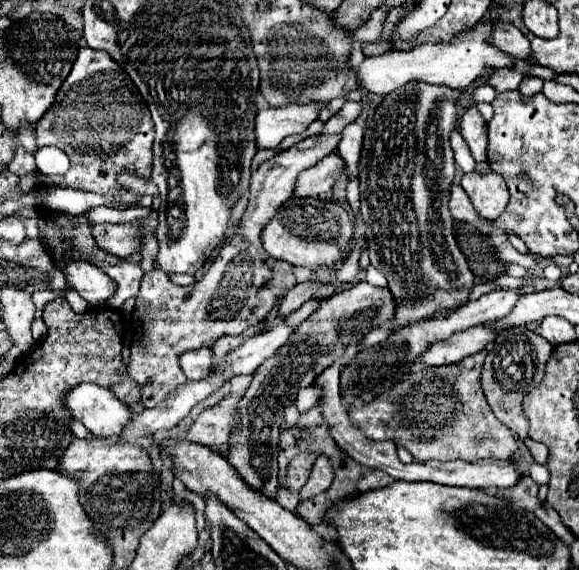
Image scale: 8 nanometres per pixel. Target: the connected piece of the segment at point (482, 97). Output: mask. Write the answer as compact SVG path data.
M484 84L484 86L478 86L478 88L474 90L472 98L474 98L476 102L492 102L492 100L496 98L496 94L498 94L498 92L496 92L492 86Z

